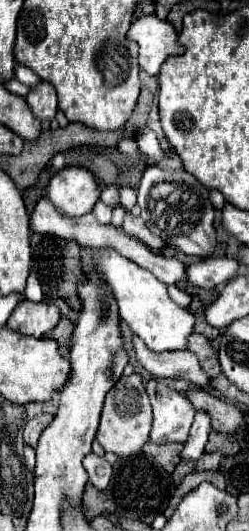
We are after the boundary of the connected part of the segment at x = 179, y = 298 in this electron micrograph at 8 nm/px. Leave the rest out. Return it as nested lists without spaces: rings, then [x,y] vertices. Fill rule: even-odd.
[[[168,285],[168,293],[170,293],[170,299],[178,305],[178,307],[188,307],[190,303],[190,295],[182,289],[178,289],[176,285]]]

